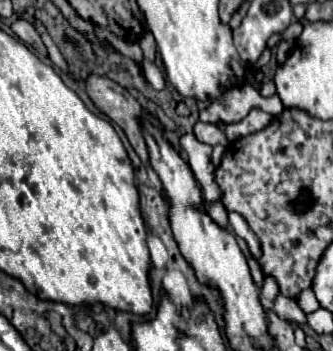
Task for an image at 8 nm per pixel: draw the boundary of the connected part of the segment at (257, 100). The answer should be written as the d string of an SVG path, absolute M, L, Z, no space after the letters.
M250 84L235 86L223 96L213 100L207 108L200 111L199 120L215 124L219 122L239 122L253 108L263 108L269 114L279 114L283 110L281 98L275 94L271 98L262 97Z

